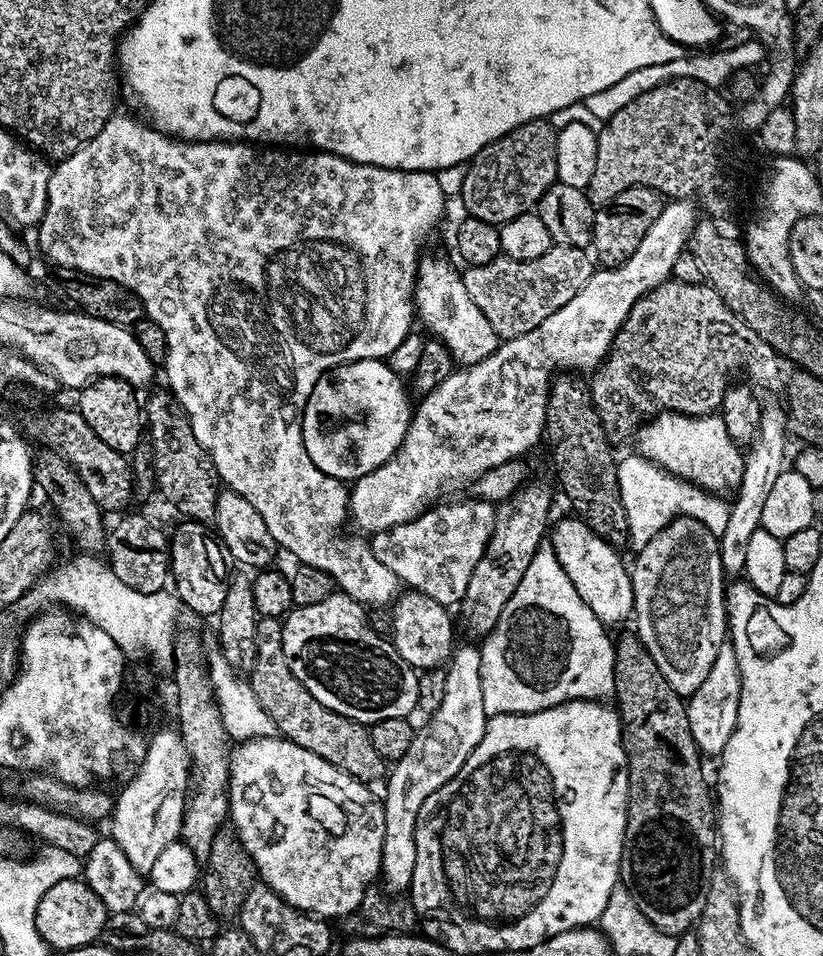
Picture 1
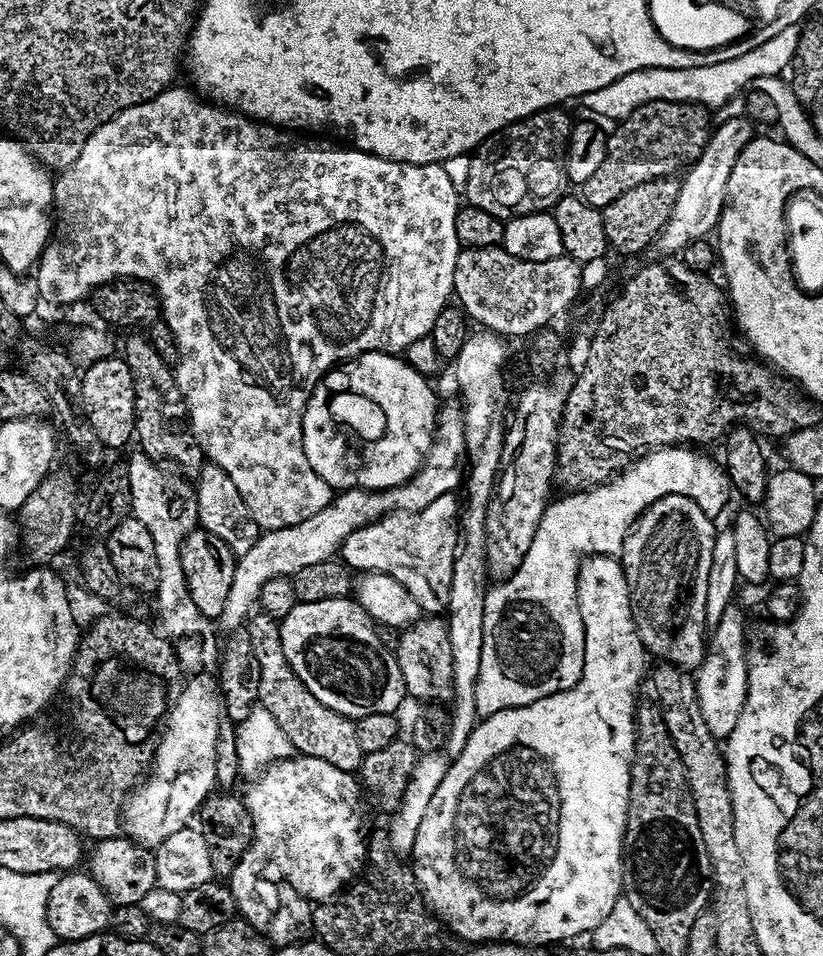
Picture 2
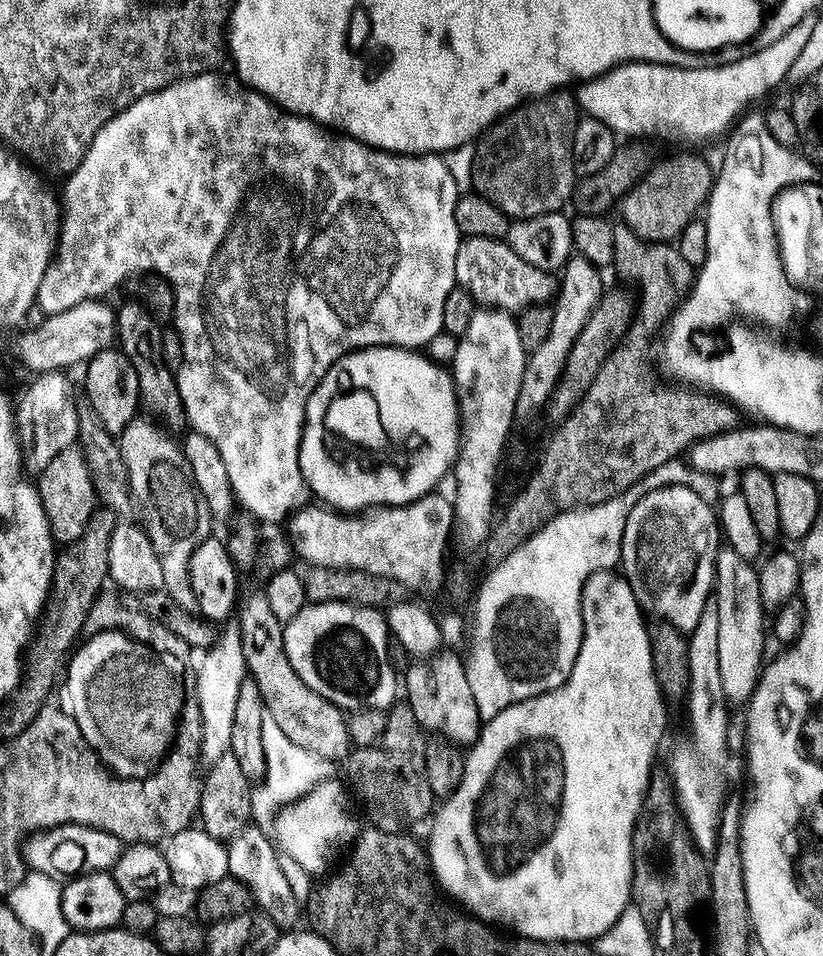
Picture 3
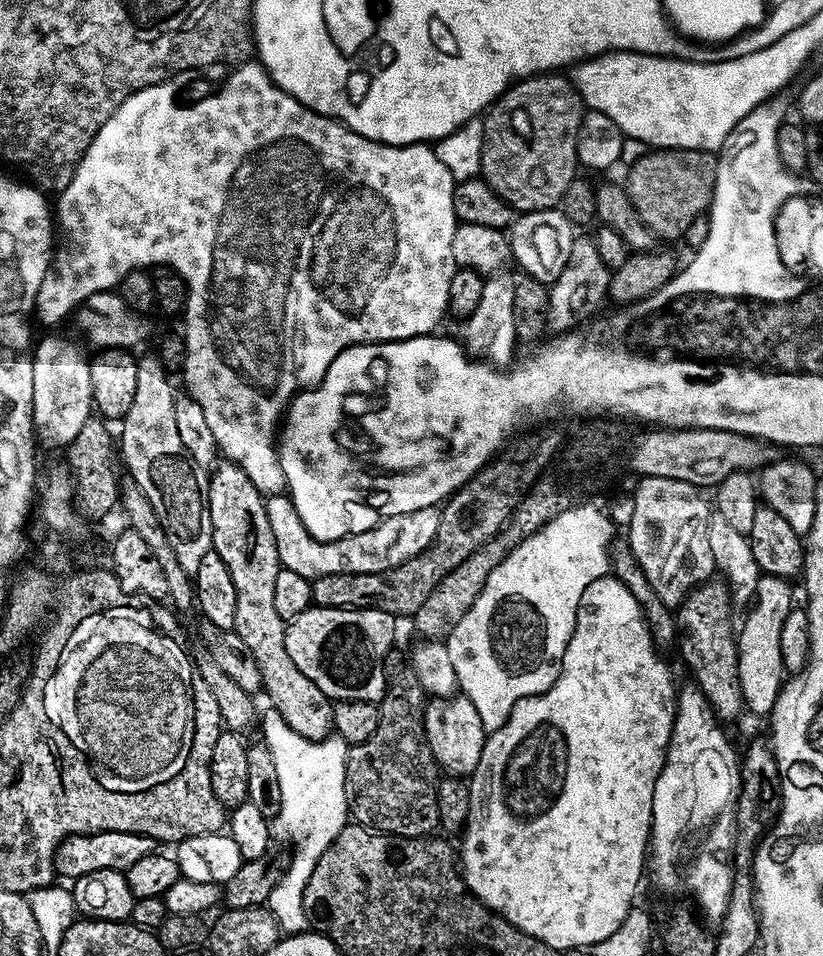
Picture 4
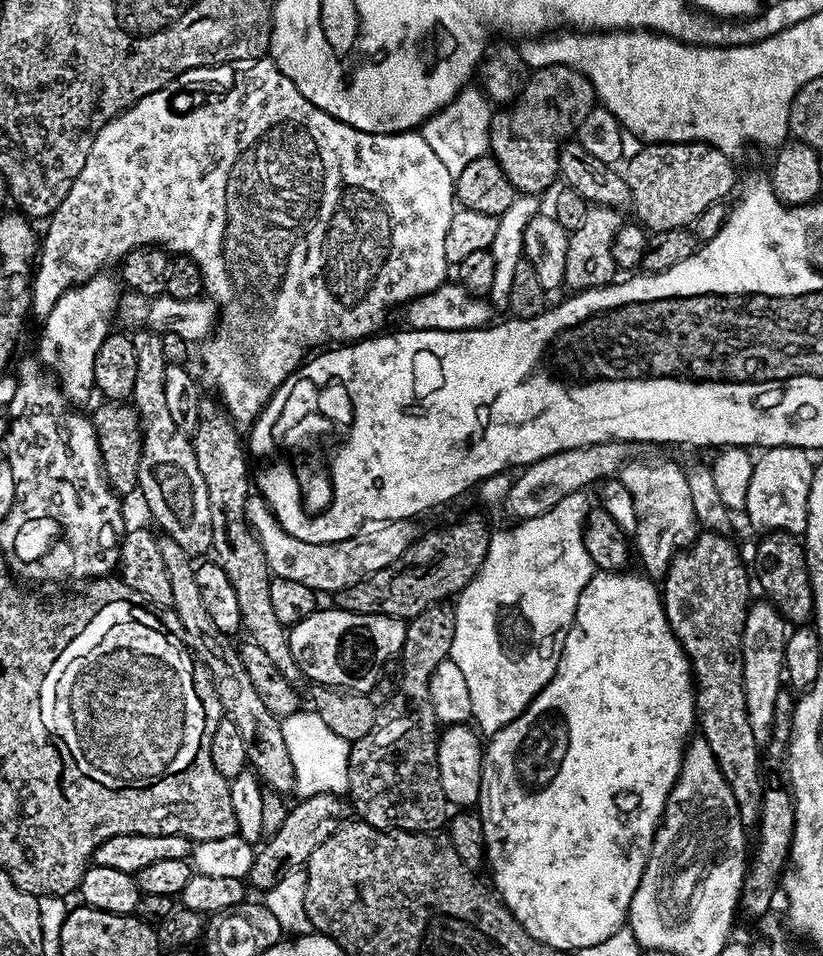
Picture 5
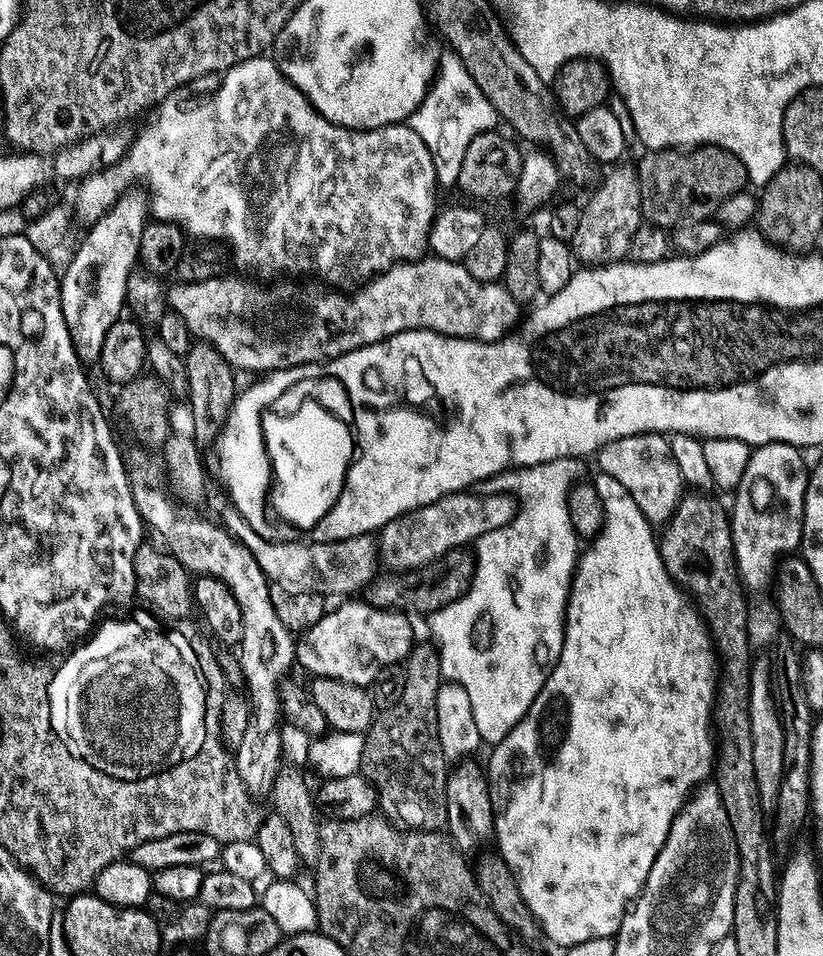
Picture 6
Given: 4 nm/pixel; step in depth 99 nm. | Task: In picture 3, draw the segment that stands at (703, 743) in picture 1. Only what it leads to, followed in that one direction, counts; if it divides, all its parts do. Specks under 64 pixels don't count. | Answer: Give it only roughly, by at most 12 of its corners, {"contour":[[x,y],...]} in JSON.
{"contour":[[717,547],[718,675],[752,699],[766,660],[757,565]]}

